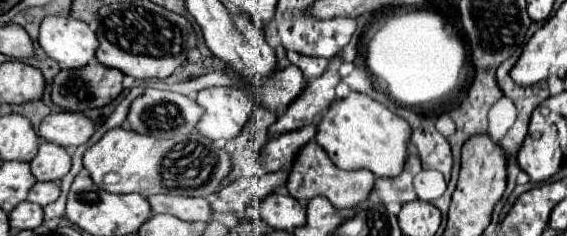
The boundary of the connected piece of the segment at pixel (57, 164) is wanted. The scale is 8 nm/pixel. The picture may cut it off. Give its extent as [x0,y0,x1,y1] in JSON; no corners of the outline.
[31,143,71,181]

